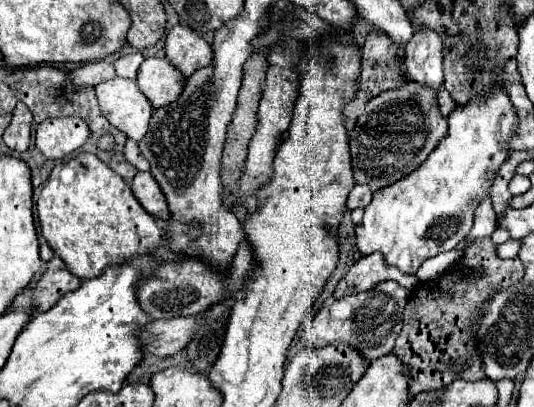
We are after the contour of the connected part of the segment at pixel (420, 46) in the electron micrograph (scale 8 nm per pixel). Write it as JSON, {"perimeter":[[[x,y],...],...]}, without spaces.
{"perimeter":[[[415,29],[413,39],[405,45],[405,67],[409,79],[429,85],[433,91],[439,91],[443,85],[441,63],[443,55],[439,35],[429,29]]]}

